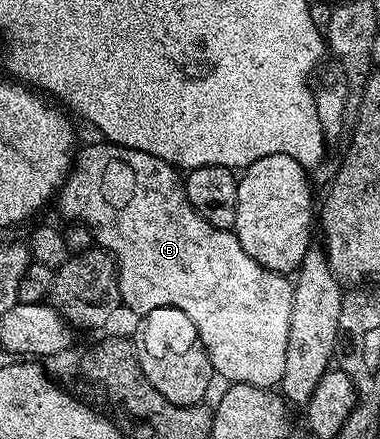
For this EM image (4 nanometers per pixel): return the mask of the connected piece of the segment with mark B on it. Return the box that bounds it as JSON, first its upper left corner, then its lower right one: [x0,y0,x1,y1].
[55,143,293,389]

